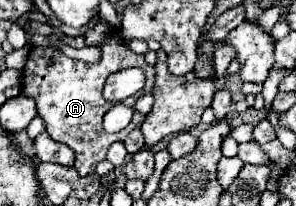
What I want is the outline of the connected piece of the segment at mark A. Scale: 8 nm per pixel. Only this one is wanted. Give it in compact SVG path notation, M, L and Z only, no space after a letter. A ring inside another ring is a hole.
M108 36L100 48L102 48L102 60L100 60L96 66L92 66L92 64L80 62L80 60L70 60L68 56L64 56L64 54L62 54L60 50L56 50L56 48L36 46L36 48L30 50L30 56L28 56L28 60L26 60L26 66L24 66L24 70L22 70L22 94L36 100L38 116L44 120L46 132L48 132L56 142L64 142L66 146L70 146L70 148L74 150L74 154L76 154L74 168L76 168L76 172L78 172L80 176L92 174L94 168L96 168L96 164L102 162L102 160L106 160L106 152L108 152L108 148L110 148L112 142L124 142L126 136L130 134L130 130L142 126L144 114L136 112L136 110L134 110L134 104L136 104L136 100L138 100L142 94L152 92L152 88L154 88L154 78L156 78L154 66L148 66L148 64L144 62L144 56L132 52L122 40L116 40L114 36ZM132 66L138 66L138 68L142 68L142 70L146 72L146 86L144 86L136 96L122 100L124 106L128 106L128 108L134 110L130 124L128 124L124 130L116 132L116 134L108 134L108 132L102 128L102 118L104 118L104 114L106 114L114 104L108 102L108 100L104 100L104 96L102 96L104 82L106 82L106 78L108 78L110 74L114 74L114 72L118 72L118 70L124 70L124 68L132 68Z

